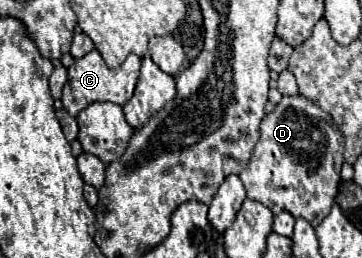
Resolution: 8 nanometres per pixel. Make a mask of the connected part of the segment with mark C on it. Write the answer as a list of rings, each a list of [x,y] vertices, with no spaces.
[[[97,50],[85,54],[83,58],[75,60],[75,64],[69,68],[69,80],[67,80],[67,84],[63,88],[63,96],[61,96],[65,110],[71,116],[77,116],[81,110],[85,110],[93,102],[113,102],[113,104],[123,106],[133,96],[135,82],[139,78],[139,66],[141,66],[141,58],[135,54],[129,54],[127,60],[115,70],[105,66],[105,62]]]

